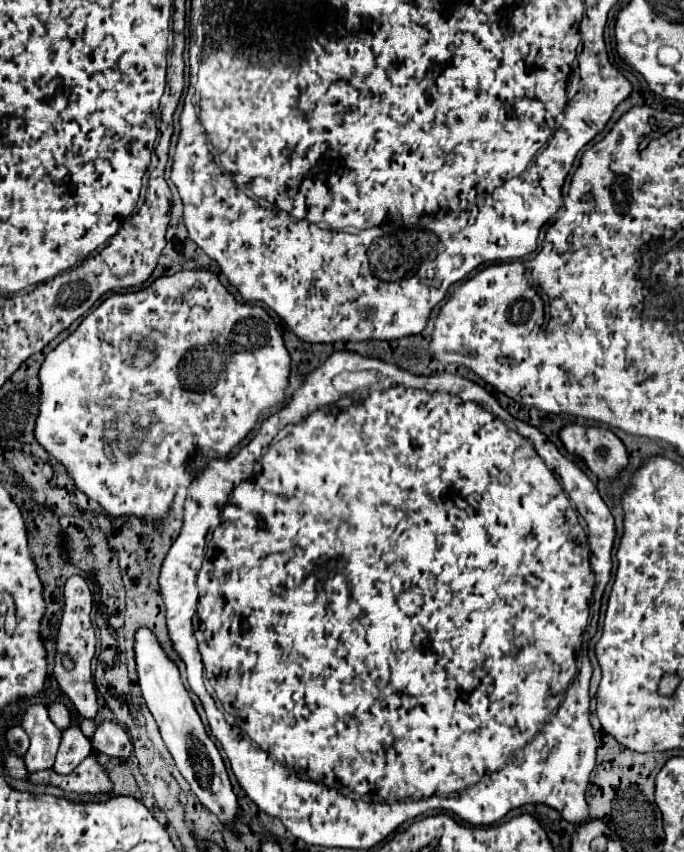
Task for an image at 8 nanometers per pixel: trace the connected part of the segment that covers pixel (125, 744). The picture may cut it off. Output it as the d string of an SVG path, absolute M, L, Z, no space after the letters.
M104 721L94 731L94 749L110 757L128 757L132 751L132 741L122 725Z

